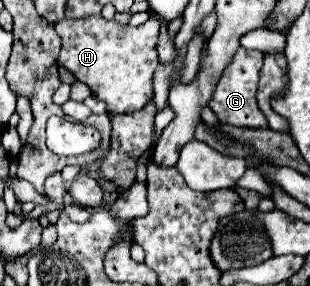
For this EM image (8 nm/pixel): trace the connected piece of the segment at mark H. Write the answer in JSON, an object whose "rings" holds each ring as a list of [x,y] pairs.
{"rings":[[[86,16],[78,20],[64,18],[54,28],[62,38],[58,64],[70,70],[76,80],[84,82],[96,98],[104,100],[110,114],[132,114],[152,100],[152,74],[158,66],[158,20],[150,18],[146,24],[134,28],[120,26],[102,16]]]}

